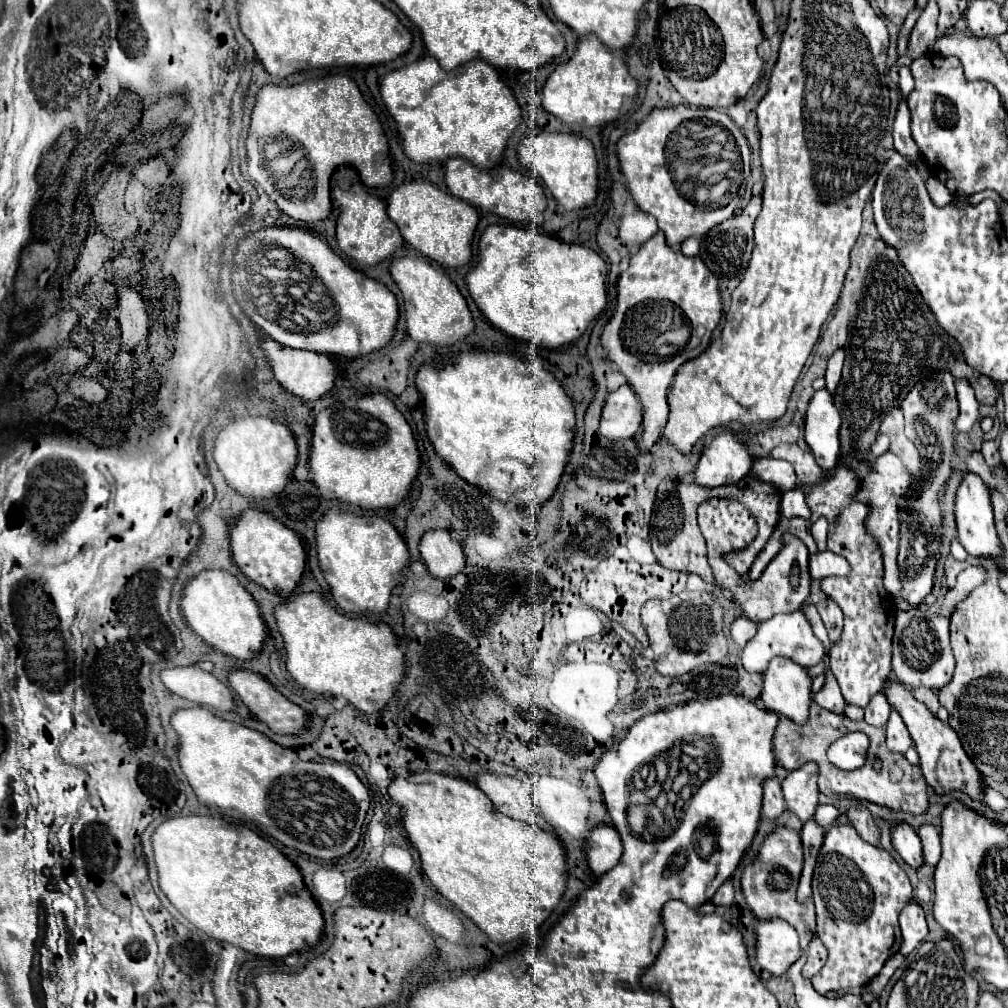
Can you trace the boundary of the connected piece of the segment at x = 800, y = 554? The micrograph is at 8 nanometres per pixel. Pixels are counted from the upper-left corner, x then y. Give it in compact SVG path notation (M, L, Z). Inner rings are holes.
M785 532L783 536L783 546L779 550L779 554L771 560L771 564L765 568L765 572L761 574L761 578L757 578L755 582L745 582L737 572L733 572L733 568L729 568L723 558L709 558L709 564L713 568L713 578L715 578L715 586L729 592L733 596L733 602L737 602L743 610L743 616L749 618L751 622L763 622L775 614L787 614L787 612L795 612L801 610L803 604L809 598L809 552L807 546L795 536ZM799 564L801 568L801 582L799 582L799 592L791 592L789 588L789 572L791 566Z

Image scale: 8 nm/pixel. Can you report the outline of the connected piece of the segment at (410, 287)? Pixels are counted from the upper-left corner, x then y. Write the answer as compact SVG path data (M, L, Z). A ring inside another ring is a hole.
M423 256L395 258L389 266L389 272L403 294L407 334L413 340L447 346L447 344L453 344L459 338L467 336L475 328L467 302L459 294L457 286L449 280L447 274L437 270L427 258L423 258Z

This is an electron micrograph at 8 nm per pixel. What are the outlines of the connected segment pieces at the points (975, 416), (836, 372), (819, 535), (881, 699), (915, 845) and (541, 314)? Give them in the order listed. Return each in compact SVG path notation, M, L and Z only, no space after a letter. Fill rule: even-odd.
M963 378L957 380L957 400L959 400L959 416L953 420L955 432L969 432L977 422L981 422L983 432L989 432L993 426L993 418L985 416L981 418L981 404L975 398L975 390L973 386Z
M837 350L837 352L829 358L827 374L825 374L825 380L827 380L827 386L825 386L825 388L829 390L829 394L835 394L837 384L839 384L839 380L841 380L841 366L843 366L843 358L845 358L843 350Z
M819 518L819 520L815 520L815 522L813 522L813 526L811 526L811 534L815 536L819 550L823 550L823 548L825 548L827 530L829 530L829 522L827 522L825 518Z
M879 692L865 708L865 722L873 726L885 726L889 720L889 712L891 712L891 706L887 704L885 696Z
M899 822L891 828L891 842L893 848L897 850L897 854L911 866L911 868L919 868L923 862L923 854L921 854L921 840L917 836L917 832L905 824Z
M487 226L479 240L479 260L477 266L467 274L465 282L471 298L483 312L483 316L501 332L529 340L531 344L543 348L561 348L577 340L587 324L605 308L607 264L591 248L579 244L565 244L553 236L539 234L531 228L515 226Z

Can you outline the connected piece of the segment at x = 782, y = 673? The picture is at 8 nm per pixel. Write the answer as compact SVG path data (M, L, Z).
M773 658L767 670L763 672L763 688L759 698L769 712L783 714L793 722L805 722L805 718L809 716L809 704L811 704L811 678L807 676L803 666L789 662L785 658Z

